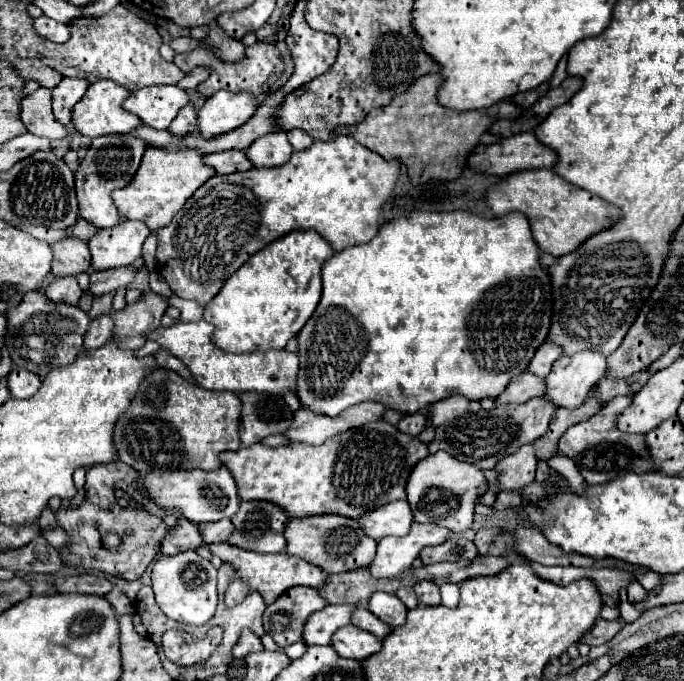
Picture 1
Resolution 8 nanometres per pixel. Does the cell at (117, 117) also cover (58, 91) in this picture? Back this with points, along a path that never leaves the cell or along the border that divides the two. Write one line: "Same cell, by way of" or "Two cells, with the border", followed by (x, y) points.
Two cells, with the border (72, 122), (73, 108), (81, 101), (81, 98), (83, 98), (85, 92), (87, 92), (87, 90), (89, 89), (90, 83)

